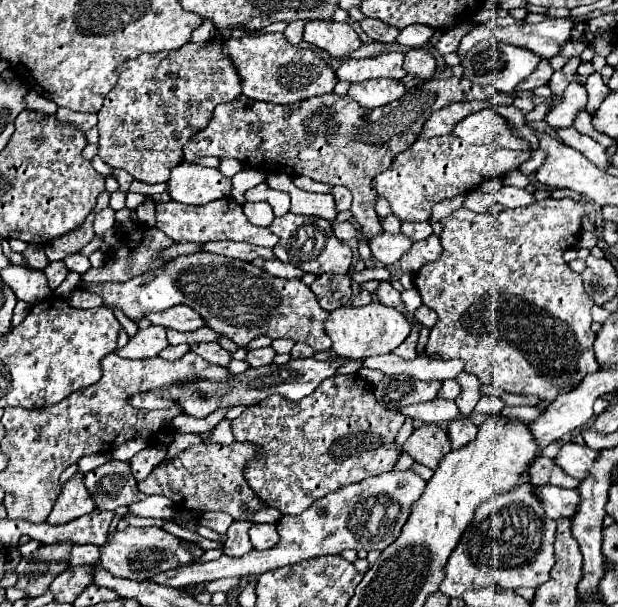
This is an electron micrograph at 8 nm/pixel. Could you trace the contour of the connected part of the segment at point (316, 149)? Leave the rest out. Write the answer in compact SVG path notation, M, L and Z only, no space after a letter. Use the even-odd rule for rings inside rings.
M465 77L423 81L407 91L401 99L377 109L363 109L349 95L335 97L333 93L309 97L291 105L261 103L241 95L233 103L217 105L213 121L209 121L201 133L193 135L193 141L185 145L183 153L187 163L193 163L203 155L213 155L219 159L233 157L245 167L255 167L259 171L267 169L273 173L287 173L291 177L305 175L313 181L343 185L353 195L353 217L361 225L365 241L369 241L383 231L373 209L377 191L371 187L371 183L375 175L385 171L393 157L405 151L417 139L417 133L421 131L421 125L427 121L431 111L457 101L489 99L491 95L495 95L493 87L475 85ZM331 99L339 101L331 105ZM323 109L333 115L329 123L323 123L317 115Z

